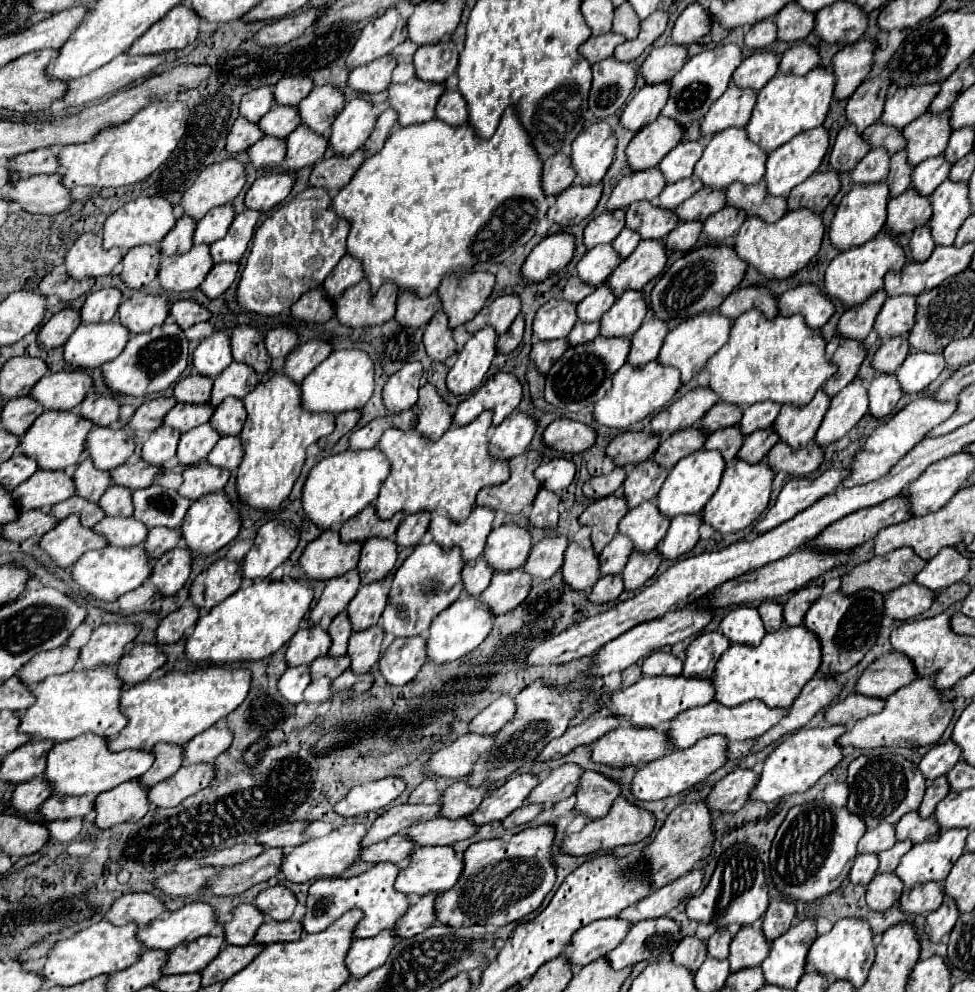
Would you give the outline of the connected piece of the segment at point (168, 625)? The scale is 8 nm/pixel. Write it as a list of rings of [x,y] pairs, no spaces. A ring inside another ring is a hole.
[[[185,604],[185,606],[181,606],[179,610],[167,614],[167,616],[159,622],[159,626],[157,626],[157,630],[155,630],[157,644],[165,646],[165,644],[173,644],[173,642],[177,642],[179,638],[183,638],[185,632],[187,632],[187,628],[195,626],[197,616],[199,616],[199,612],[197,612],[197,608],[195,608],[193,604]]]

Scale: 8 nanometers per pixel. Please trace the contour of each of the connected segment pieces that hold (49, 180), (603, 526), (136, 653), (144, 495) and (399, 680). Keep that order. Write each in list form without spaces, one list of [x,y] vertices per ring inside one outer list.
[[[59,172],[19,180],[5,198],[19,202],[23,210],[31,210],[33,214],[59,214],[75,202],[71,190],[63,186]]]
[[[609,496],[593,502],[581,516],[579,524],[591,528],[591,542],[595,554],[599,554],[615,536],[619,520],[627,514],[627,504],[623,496]]]
[[[139,644],[131,648],[117,664],[117,678],[121,680],[123,688],[141,684],[149,678],[151,672],[165,664],[165,654],[153,644]]]
[[[153,484],[133,492],[133,518],[143,522],[147,528],[179,528],[189,504],[191,502],[179,496],[177,490],[167,490],[163,486]]]
[[[415,636],[409,640],[395,638],[379,658],[379,672],[391,686],[411,682],[419,668],[425,664],[425,638]]]

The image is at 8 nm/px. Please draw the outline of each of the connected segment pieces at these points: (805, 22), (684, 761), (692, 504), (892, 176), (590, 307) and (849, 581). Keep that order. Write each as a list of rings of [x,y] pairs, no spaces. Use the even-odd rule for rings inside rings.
[[[797,2],[781,8],[773,22],[777,24],[777,40],[789,44],[801,42],[813,30],[813,16],[809,16],[809,12],[801,12]]]
[[[707,736],[703,740],[699,740],[697,744],[693,744],[691,748],[677,748],[669,754],[665,754],[659,760],[649,762],[645,768],[637,770],[635,778],[633,778],[633,796],[639,800],[661,800],[667,796],[675,796],[699,782],[703,782],[711,772],[715,772],[717,768],[721,768],[723,764],[727,764],[727,738],[725,736]]]
[[[697,450],[695,454],[689,454],[683,458],[667,476],[663,482],[659,494],[657,494],[657,508],[665,518],[675,518],[681,514],[699,514],[703,506],[709,502],[709,498],[715,494],[721,474],[723,474],[725,462],[723,456],[717,450]]]
[[[905,150],[897,152],[897,156],[891,158],[891,170],[889,170],[889,176],[887,176],[889,198],[895,198],[909,188],[909,172],[911,170],[913,168],[905,160]]]
[[[597,286],[593,294],[589,294],[581,304],[577,304],[579,322],[597,322],[615,302],[615,296],[607,286]]]
[[[897,548],[883,556],[873,556],[871,560],[855,566],[841,578],[841,592],[853,594],[861,588],[873,588],[877,592],[891,592],[915,580],[917,572],[927,564],[921,560],[913,548]]]

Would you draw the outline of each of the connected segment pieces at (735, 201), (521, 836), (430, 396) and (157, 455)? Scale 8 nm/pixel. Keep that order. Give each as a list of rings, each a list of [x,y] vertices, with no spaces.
[[[759,182],[755,186],[745,186],[745,184],[731,184],[725,190],[725,206],[739,208],[747,214],[759,216],[765,224],[775,222],[787,212],[785,198],[777,196],[765,196],[765,184]]]
[[[543,824],[537,828],[525,828],[519,834],[513,834],[511,838],[491,838],[491,840],[481,840],[471,844],[465,850],[465,872],[461,880],[449,892],[443,892],[437,898],[437,922],[441,924],[481,922],[481,924],[505,926],[537,910],[543,898],[551,892],[557,878],[557,866],[551,854],[553,840],[555,840],[555,826]]]
[[[423,384],[419,388],[419,400],[415,404],[415,412],[417,412],[415,430],[431,442],[439,440],[443,432],[451,428],[449,406],[441,400],[441,396],[437,396],[437,390],[431,384]]]
[[[159,426],[151,432],[151,436],[145,440],[141,448],[141,458],[151,466],[165,466],[171,458],[175,458],[179,432],[173,432],[173,428]]]

